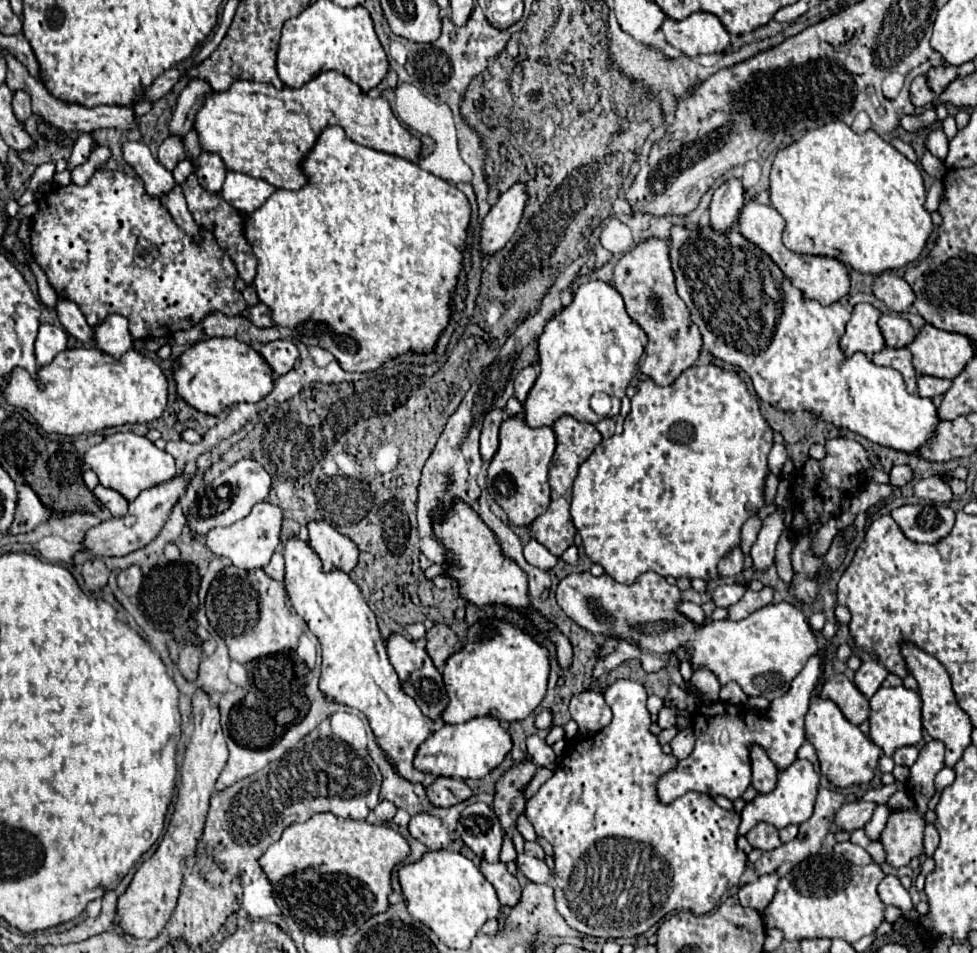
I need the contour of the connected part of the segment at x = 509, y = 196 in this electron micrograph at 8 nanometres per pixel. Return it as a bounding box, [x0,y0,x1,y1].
[481,182,529,254]

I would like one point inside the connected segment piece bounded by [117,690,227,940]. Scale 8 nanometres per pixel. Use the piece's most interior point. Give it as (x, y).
(143, 909)

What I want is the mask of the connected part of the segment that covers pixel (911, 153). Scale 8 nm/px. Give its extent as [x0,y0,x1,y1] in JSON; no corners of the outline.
[891,138,918,162]

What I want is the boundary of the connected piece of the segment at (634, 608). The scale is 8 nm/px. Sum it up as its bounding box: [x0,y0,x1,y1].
[555,572,819,700]

